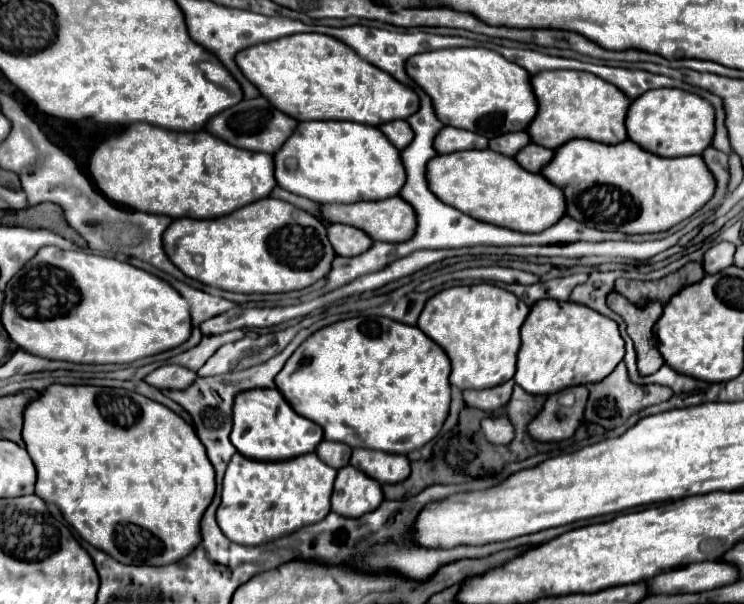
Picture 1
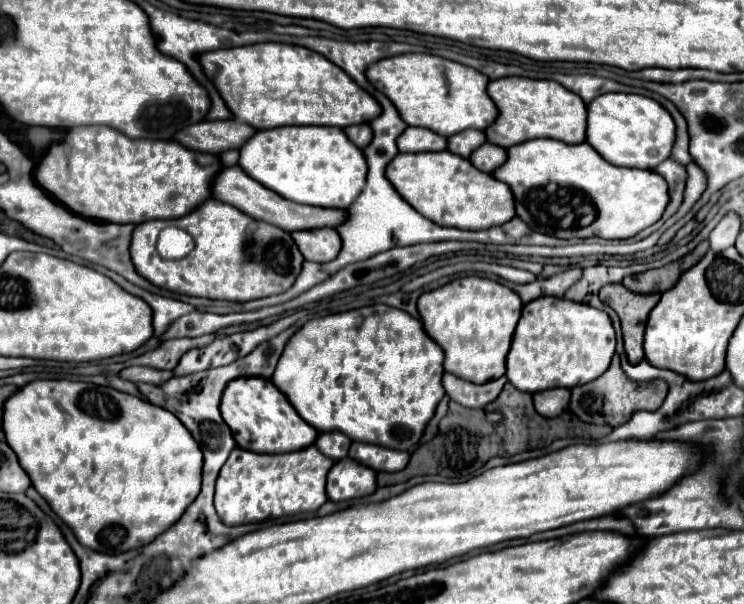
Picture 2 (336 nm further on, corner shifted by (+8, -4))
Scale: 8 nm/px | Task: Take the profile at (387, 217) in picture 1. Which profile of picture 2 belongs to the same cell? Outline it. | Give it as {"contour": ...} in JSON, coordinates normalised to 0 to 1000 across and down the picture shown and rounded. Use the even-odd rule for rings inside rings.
{"contour":[[[309,275],[301,278],[285,308],[285,325],[306,334],[312,341],[317,341],[320,348],[325,348],[328,354],[344,361],[344,364],[355,364],[363,371],[371,371],[374,377],[382,377],[387,384],[395,381],[422,381],[422,377],[454,377],[468,364],[468,351],[465,348],[454,348],[454,344],[425,344],[425,341],[409,341],[409,338],[398,338],[390,334],[384,328],[379,328],[376,321],[355,311],[352,305],[347,305],[344,298],[339,298],[333,288],[325,285],[323,275]]]}

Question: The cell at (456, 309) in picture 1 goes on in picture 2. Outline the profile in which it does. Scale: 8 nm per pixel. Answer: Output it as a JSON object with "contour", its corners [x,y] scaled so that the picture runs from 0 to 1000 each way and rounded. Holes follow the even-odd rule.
{"contour":[[[642,457],[608,464],[599,474],[562,493],[562,520],[570,546],[597,579],[597,613],[637,636],[651,636],[677,623],[680,586],[685,579],[691,543],[699,530],[699,513],[702,497],[694,483],[667,464]]]}

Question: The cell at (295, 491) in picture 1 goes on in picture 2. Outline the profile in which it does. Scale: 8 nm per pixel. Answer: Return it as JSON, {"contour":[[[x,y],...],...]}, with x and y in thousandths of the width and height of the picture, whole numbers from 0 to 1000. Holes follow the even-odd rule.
{"contour":[[[414,738],[403,748],[387,752],[341,752],[325,742],[315,742],[296,778],[290,795],[288,838],[306,871],[352,864],[360,858],[376,858],[403,848],[425,848],[441,825],[435,815],[438,785],[449,762],[430,755],[425,738]]]}

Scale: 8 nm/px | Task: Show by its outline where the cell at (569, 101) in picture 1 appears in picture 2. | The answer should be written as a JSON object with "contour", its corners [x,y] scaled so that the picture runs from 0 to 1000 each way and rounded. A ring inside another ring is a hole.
{"contour":[[[699,126],[669,129],[656,139],[656,156],[672,182],[667,205],[653,215],[656,235],[667,242],[685,245],[715,228],[745,228],[763,238],[780,238],[788,232],[788,169],[745,132],[715,132]]]}

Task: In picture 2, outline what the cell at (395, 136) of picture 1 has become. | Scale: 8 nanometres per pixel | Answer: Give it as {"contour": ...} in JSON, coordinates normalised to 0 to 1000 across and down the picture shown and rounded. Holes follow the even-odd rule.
{"contour":[[[478,205],[478,209],[468,209],[465,225],[481,242],[481,245],[492,245],[495,235],[500,232],[500,212],[497,205]]]}

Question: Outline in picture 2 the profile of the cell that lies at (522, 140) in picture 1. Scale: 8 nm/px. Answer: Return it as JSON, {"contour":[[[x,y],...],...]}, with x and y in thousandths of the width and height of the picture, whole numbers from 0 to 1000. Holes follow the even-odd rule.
{"contour":[[[626,215],[626,219],[618,219],[618,222],[610,222],[602,228],[602,248],[616,255],[616,258],[624,258],[624,262],[632,262],[632,255],[645,245],[645,238],[653,235],[653,225],[651,219],[645,215]]]}

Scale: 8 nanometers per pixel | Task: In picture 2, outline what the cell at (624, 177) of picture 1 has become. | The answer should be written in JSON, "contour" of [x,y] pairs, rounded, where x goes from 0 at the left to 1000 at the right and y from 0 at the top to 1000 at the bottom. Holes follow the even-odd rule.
{"contour":[[[720,228],[704,238],[694,238],[683,245],[683,265],[664,285],[664,295],[680,301],[688,311],[696,361],[702,361],[715,381],[747,394],[793,394],[798,387],[815,387],[820,391],[817,397],[849,394],[866,377],[884,368],[901,334],[898,305],[884,285],[823,275],[790,235],[766,242],[753,232]]]}

